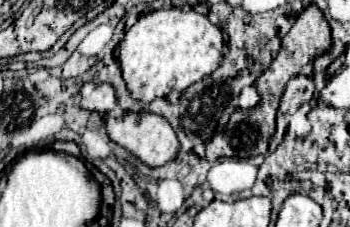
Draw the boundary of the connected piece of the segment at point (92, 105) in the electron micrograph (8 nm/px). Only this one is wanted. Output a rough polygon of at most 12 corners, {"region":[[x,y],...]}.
{"region":[[85,82],[79,106],[99,114],[117,106],[111,84]]}

